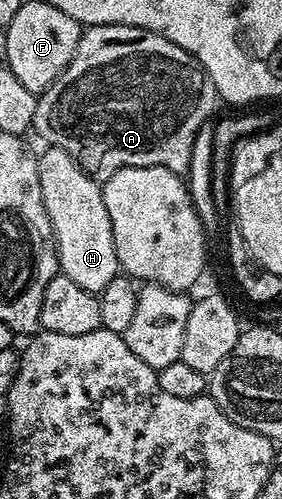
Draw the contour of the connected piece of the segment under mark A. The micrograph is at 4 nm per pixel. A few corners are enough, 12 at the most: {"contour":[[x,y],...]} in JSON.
{"contour":[[82,30],[33,131],[92,179],[185,173],[219,104],[158,31]]}

